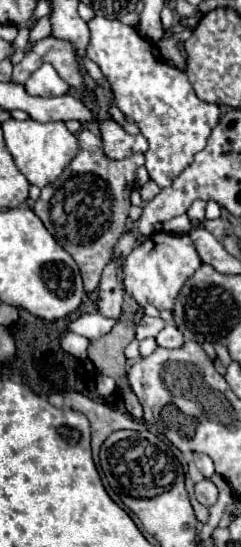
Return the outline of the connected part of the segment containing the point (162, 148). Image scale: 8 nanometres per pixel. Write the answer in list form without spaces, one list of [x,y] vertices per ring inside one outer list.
[[[94,17],[90,23],[90,45],[86,57],[94,61],[104,73],[116,107],[130,117],[140,133],[148,139],[146,169],[158,187],[168,187],[194,161],[194,155],[206,147],[210,131],[220,119],[218,105],[210,105],[194,93],[184,71],[162,63],[156,55],[154,43],[144,39],[134,27],[104,17]]]

